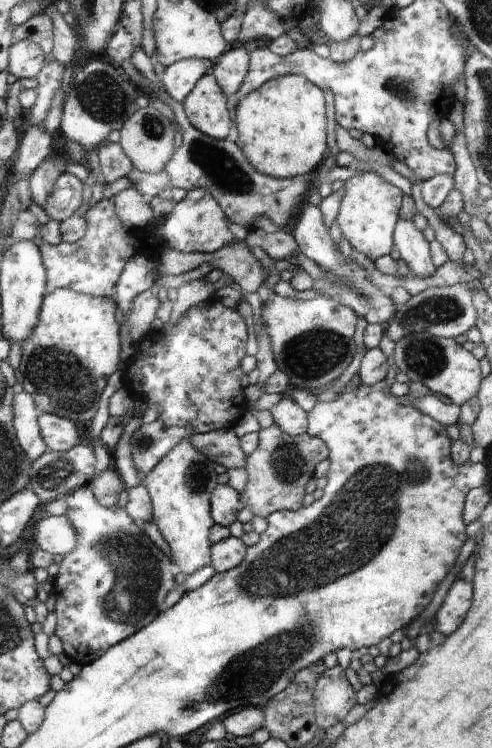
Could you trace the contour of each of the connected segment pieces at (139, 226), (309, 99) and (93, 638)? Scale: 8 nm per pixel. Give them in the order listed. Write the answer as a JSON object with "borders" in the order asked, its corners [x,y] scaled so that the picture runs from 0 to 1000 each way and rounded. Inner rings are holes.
{"borders":[[[[260,251],[244,255],[230,263],[234,269],[236,285],[244,294],[260,301],[260,305],[287,309],[313,294],[309,279],[297,269],[297,263],[280,254]]],[[[563,102],[500,126],[476,150],[492,206],[516,227],[557,238],[598,238],[642,225],[663,203],[659,128],[620,102]]],[[[183,648],[163,650],[154,652],[150,658],[132,663],[134,674],[134,690],[142,694],[146,706],[154,710],[154,730],[150,730],[146,738],[138,738],[120,754],[120,766],[110,773],[106,793],[114,797],[112,818],[116,824],[116,836],[112,840],[112,848],[126,857],[126,865],[130,873],[142,880],[146,886],[159,886],[161,889],[177,889],[191,886],[203,877],[215,874],[228,864],[236,860],[248,858],[252,854],[264,853],[274,845],[289,844],[299,834],[313,832],[313,826],[321,826],[325,821],[325,813],[329,813],[329,805],[337,799],[337,794],[346,789],[354,789],[354,770],[346,765],[346,749],[341,743],[307,722],[307,718],[293,711],[285,702],[285,698],[276,698],[274,693],[258,684],[258,680],[244,678],[240,674],[215,679],[215,676],[203,674],[193,666],[191,655]]]]}

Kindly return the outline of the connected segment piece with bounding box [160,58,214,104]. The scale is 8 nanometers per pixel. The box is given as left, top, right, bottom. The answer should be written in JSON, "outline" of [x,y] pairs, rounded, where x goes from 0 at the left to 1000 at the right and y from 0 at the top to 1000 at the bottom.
{"outline":[[[370,79],[335,91],[325,99],[327,112],[354,135],[370,139],[402,115],[404,107],[427,99],[427,94],[433,92],[435,86],[429,80]]]}

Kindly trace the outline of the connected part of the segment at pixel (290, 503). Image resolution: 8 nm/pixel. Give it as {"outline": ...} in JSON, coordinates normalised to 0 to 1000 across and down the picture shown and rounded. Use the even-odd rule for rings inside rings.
{"outline":[[[561,566],[547,572],[528,574],[524,583],[520,602],[500,611],[496,627],[504,644],[486,660],[488,676],[504,679],[514,690],[533,693],[567,682],[608,683],[622,660],[622,644],[638,636],[642,623],[667,610],[665,592],[624,578],[616,582],[587,582]]]}

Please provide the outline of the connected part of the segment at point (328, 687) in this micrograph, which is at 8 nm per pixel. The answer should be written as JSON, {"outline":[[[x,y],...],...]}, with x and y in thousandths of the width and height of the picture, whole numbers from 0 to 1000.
{"outline":[[[689,893],[648,904],[638,921],[638,952],[648,976],[661,977],[703,960],[726,940],[724,926]]]}

